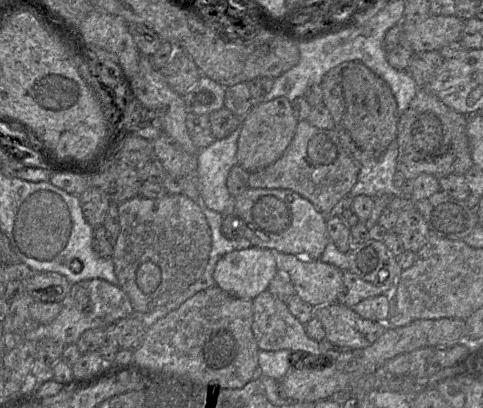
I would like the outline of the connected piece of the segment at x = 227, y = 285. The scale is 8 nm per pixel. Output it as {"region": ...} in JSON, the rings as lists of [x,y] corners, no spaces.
{"region":[[[242,245],[218,260],[213,278],[215,285],[227,294],[253,300],[268,289],[277,273],[272,250]]]}

